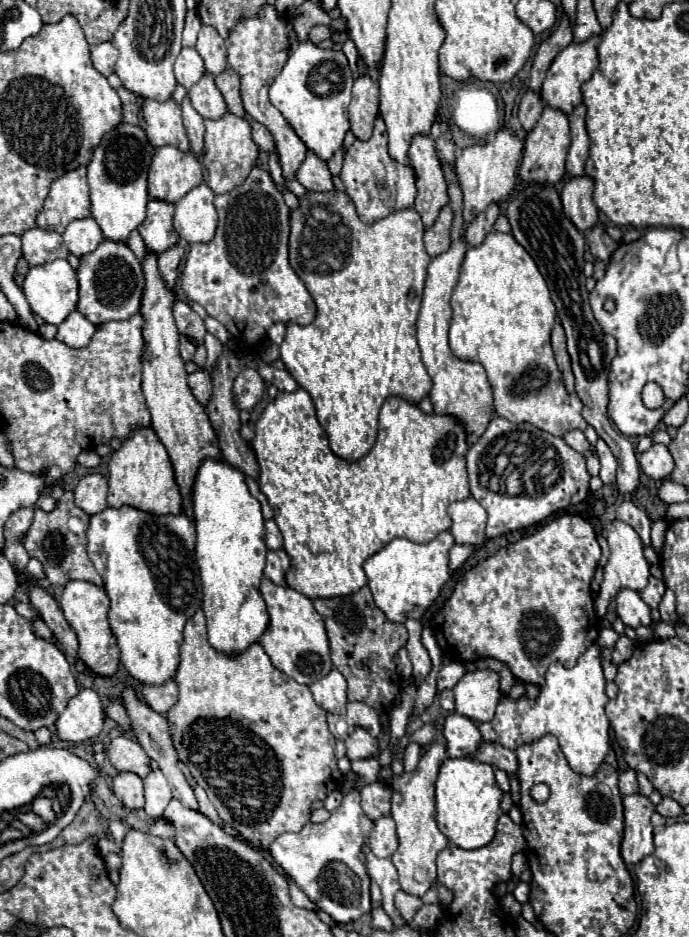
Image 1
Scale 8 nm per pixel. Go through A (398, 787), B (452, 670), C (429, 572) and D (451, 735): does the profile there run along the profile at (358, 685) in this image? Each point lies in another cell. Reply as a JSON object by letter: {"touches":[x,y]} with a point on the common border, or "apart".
{"A":"apart","B":"apart","C":{"touches":[380,608]},"D":"apart"}

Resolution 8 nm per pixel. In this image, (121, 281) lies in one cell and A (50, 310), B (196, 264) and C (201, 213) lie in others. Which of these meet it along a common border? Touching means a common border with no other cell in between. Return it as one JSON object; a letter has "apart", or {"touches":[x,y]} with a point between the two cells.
{"A":{"touches":[77,289]},"B":"apart","C":"apart"}

